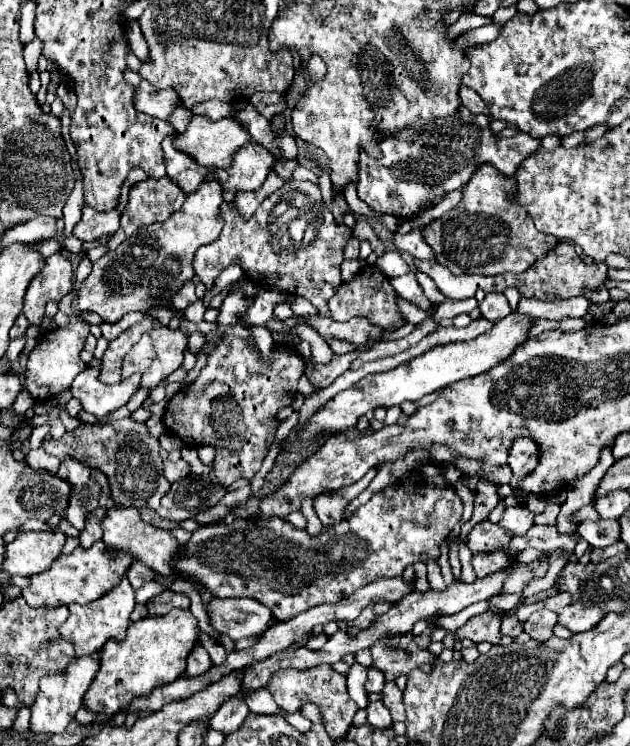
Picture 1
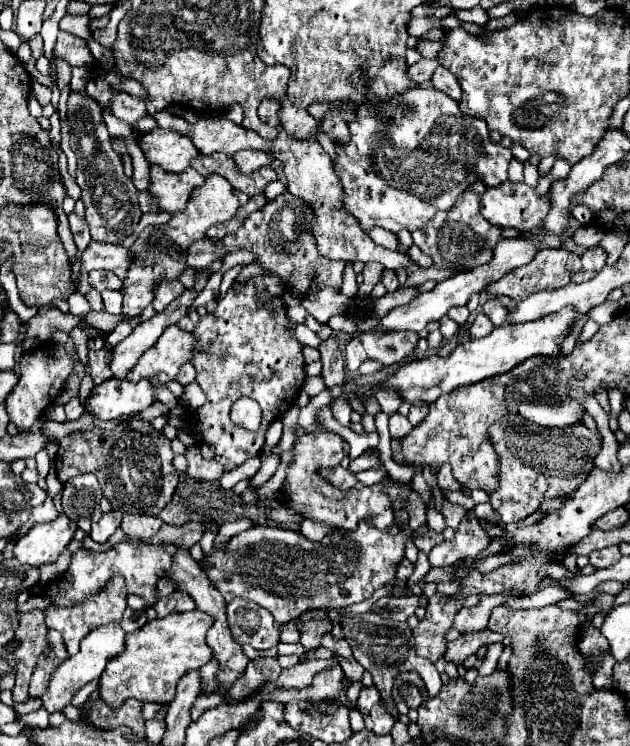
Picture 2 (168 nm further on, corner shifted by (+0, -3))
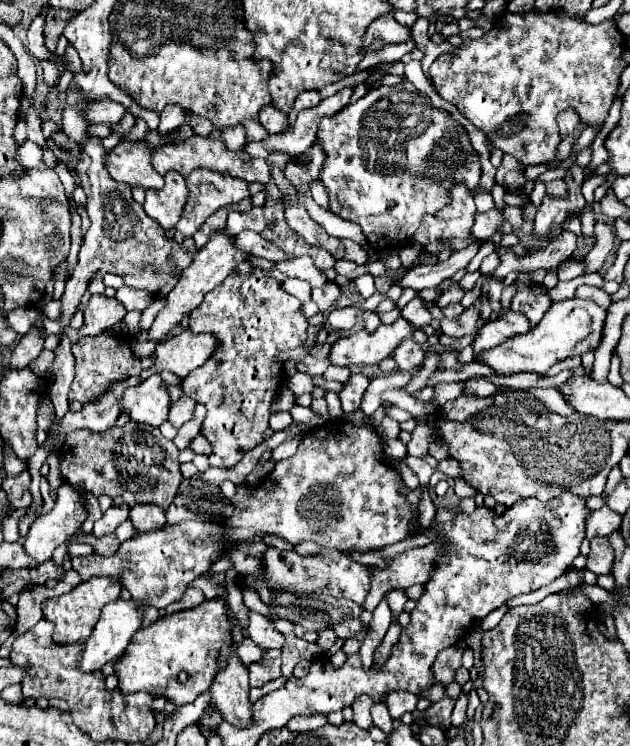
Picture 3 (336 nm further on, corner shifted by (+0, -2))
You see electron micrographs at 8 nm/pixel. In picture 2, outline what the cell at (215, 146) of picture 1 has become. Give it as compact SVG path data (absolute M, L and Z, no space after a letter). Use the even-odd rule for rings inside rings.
M153 128L151 132L143 134L141 152L151 166L157 164L165 172L173 174L183 172L189 162L199 156L199 150L187 136L161 128Z

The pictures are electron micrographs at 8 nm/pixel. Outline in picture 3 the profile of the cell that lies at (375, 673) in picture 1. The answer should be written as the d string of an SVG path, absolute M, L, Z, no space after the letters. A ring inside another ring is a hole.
M363 695L363 697L357 697L357 701L351 705L353 707L353 723L359 725L361 729L369 729L373 723L371 723L371 705L373 705L373 699Z

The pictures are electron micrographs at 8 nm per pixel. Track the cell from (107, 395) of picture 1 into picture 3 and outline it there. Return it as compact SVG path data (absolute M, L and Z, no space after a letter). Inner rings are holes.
M159 375L147 377L135 387L127 387L117 401L121 411L127 411L133 421L159 427L169 413L169 393Z

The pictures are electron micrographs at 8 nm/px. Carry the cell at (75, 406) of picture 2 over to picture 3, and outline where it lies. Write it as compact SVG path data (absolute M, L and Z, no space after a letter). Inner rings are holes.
M105 333L95 337L81 337L77 343L73 343L73 355L75 355L75 379L71 383L69 402L89 403L95 397L101 397L103 391L117 379L139 375L143 371L143 363L133 357L133 351L129 343L121 339L113 339Z

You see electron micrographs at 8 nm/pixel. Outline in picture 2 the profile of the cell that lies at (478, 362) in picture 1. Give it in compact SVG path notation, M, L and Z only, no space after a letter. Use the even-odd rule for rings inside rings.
M569 306L559 310L557 314L549 314L547 318L539 318L539 322L525 322L525 324L507 324L495 328L489 336L467 340L459 344L451 356L439 358L431 356L425 360L413 360L403 364L395 374L391 374L385 382L385 388L393 388L399 392L399 396L413 404L413 402L435 402L439 396L449 394L455 388L469 386L475 382L481 382L485 378L505 374L513 370L519 362L525 362L533 356L551 356L557 358L561 354L561 344L565 336L571 332L573 324L581 320L583 314L577 310L571 310Z

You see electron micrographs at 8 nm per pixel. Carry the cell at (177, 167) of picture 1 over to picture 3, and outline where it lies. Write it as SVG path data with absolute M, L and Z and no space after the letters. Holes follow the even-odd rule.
M169 171L165 173L165 187L163 189L147 189L145 195L145 213L159 221L163 229L173 229L183 215L185 203L189 197L189 189L185 177L181 173Z

